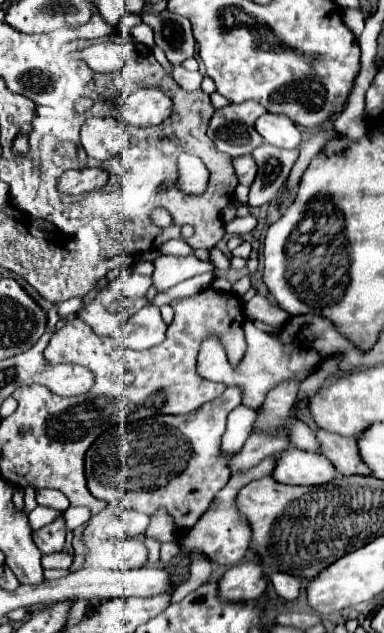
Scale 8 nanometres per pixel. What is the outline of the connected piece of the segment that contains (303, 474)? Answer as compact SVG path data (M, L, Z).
M290 448L288 452L278 454L276 468L272 478L284 484L298 486L320 486L328 484L338 476L332 462L316 452L304 452L298 448Z

